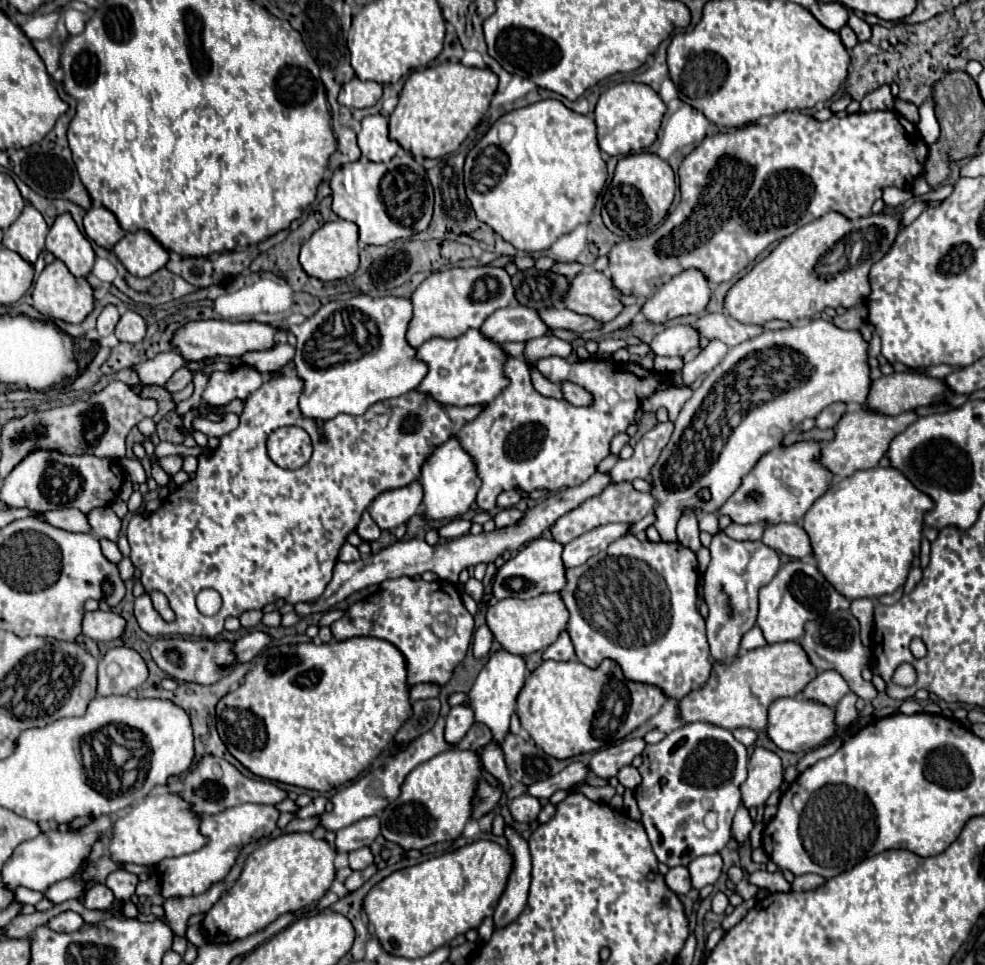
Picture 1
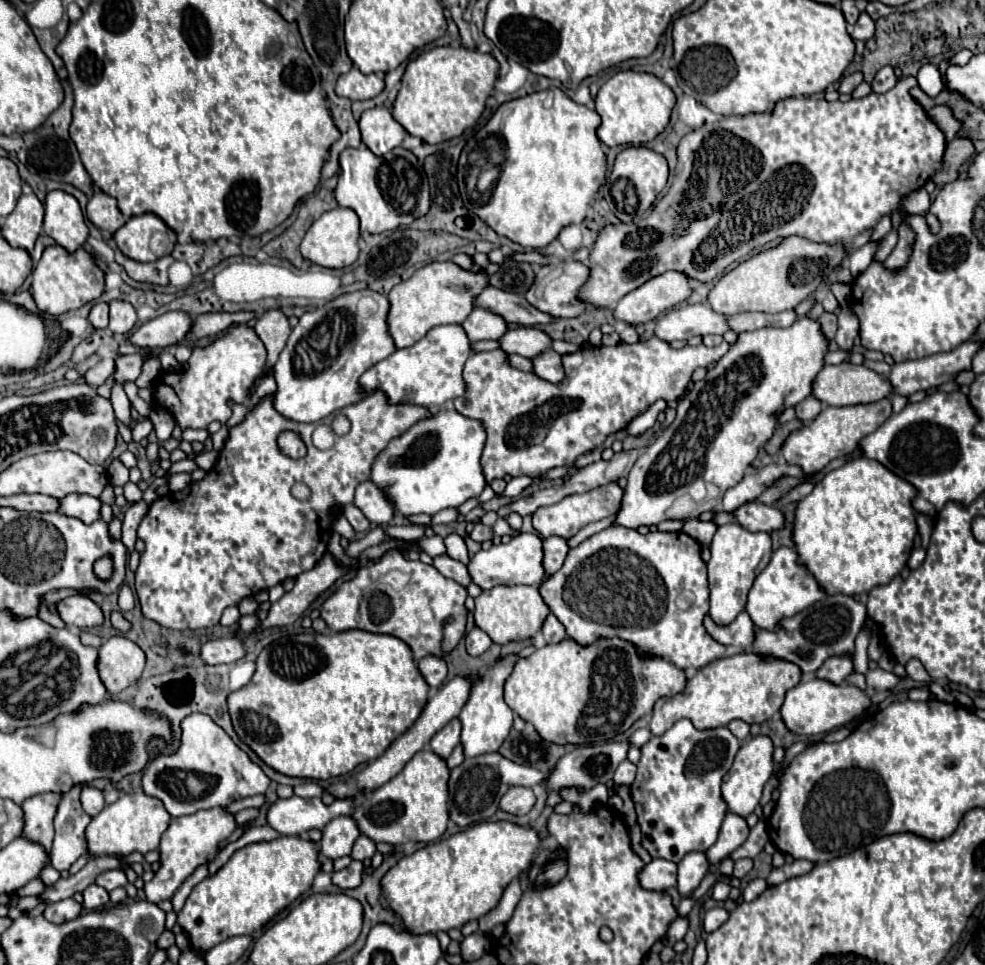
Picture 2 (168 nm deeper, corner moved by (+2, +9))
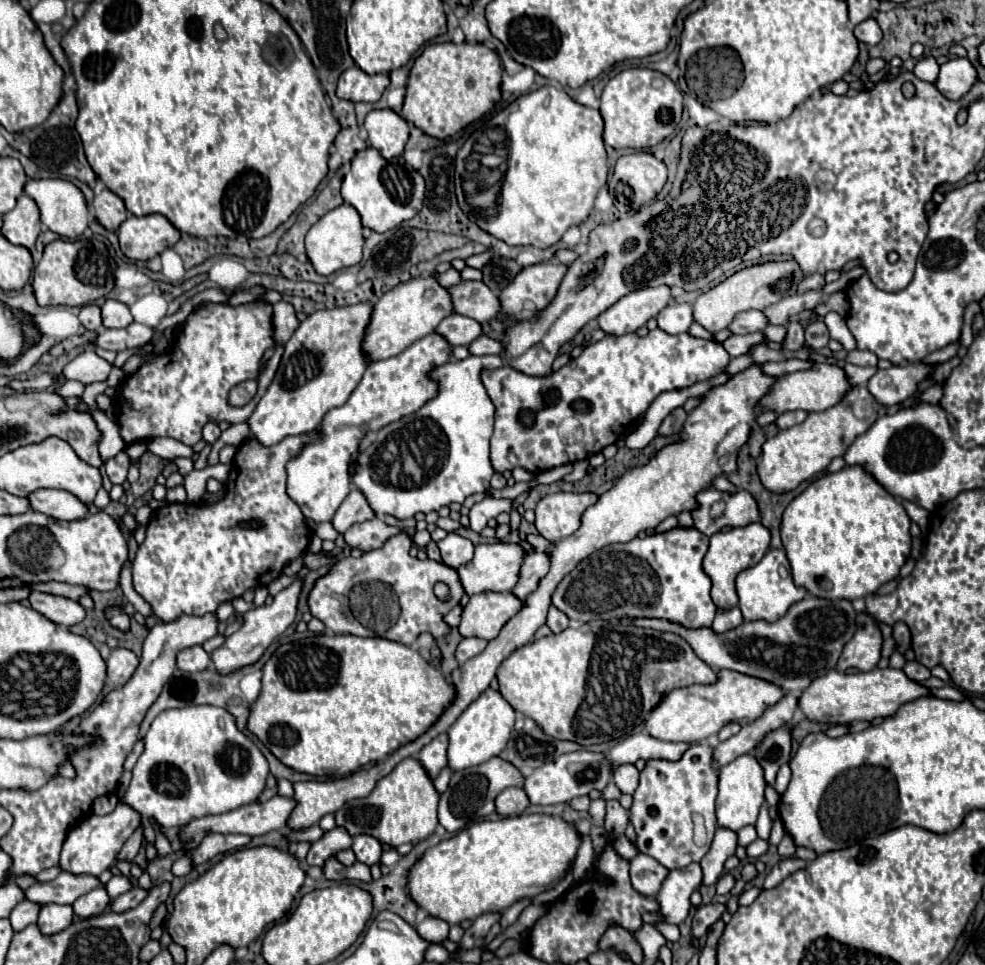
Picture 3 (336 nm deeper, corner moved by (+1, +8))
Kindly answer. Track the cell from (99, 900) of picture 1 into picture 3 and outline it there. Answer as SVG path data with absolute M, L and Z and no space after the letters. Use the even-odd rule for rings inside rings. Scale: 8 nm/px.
M93 888L91 892L79 896L71 906L79 918L91 918L91 916L103 914L107 910L109 902L111 902L111 898L107 896L105 888Z

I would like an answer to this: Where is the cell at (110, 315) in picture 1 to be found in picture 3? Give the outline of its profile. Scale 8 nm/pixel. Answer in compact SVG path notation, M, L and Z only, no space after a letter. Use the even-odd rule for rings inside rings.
M87 304L87 306L83 306L81 312L79 312L79 320L81 320L81 324L83 324L87 330L97 330L97 328L101 328L103 320L101 320L101 310L99 310L99 306L97 306L97 304Z

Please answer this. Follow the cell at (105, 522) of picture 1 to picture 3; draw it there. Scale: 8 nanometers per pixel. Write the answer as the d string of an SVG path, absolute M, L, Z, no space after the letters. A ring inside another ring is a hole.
M39 488L39 490L31 492L27 496L27 500L35 512L47 514L55 520L79 520L79 518L85 518L85 514L87 514L85 504L65 490Z

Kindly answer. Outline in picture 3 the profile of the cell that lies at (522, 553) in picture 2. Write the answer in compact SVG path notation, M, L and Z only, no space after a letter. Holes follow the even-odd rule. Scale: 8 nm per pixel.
M487 542L475 546L475 556L469 564L463 564L463 568L457 568L459 582L467 596L481 594L481 592L509 592L517 584L519 566L523 562L523 548L517 544L507 542Z

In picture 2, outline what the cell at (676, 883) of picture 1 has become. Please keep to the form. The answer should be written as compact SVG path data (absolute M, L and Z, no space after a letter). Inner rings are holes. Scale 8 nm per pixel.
M652 859L652 863L648 863L642 869L640 885L652 891L666 891L668 887L674 887L674 883L678 881L676 871L678 871L676 863L670 863L666 859Z

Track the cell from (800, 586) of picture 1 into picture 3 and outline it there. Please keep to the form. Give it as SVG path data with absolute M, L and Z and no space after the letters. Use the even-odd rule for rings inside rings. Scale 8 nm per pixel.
M769 548L767 554L761 558L761 562L757 562L751 568L741 570L737 574L735 584L737 584L737 594L739 594L739 608L745 620L767 620L767 622L777 620L779 616L787 612L791 604L803 600L803 596L807 594L805 588L797 588L793 584L787 556L783 550L777 550L777 548Z

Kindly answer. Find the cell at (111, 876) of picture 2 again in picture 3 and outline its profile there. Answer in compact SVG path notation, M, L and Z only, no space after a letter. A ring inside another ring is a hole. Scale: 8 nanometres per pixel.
M61 872L55 880L45 884L33 884L25 890L25 898L35 904L73 904L79 896L87 894L93 888L99 888L99 880L95 876L71 876L69 872Z

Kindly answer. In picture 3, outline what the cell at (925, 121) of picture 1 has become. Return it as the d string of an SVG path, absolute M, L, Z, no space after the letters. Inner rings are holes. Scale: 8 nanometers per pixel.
M933 56L923 58L923 60L919 60L919 62L915 64L913 74L915 74L917 78L925 80L925 82L935 82L935 80L937 80L937 74L939 74L939 64L935 62Z

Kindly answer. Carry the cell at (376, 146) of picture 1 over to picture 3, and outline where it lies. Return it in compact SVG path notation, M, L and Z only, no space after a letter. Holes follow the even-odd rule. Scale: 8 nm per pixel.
M371 110L365 118L365 128L369 132L369 144L379 150L383 158L395 158L403 154L409 140L409 126L405 118L393 110Z

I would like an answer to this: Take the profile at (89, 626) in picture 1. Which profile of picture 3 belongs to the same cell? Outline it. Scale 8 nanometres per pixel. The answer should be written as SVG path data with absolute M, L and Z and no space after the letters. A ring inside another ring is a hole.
M31 590L29 594L31 608L43 614L47 620L63 626L73 626L85 618L85 610L79 602L55 596L55 594L45 594L45 592L35 592Z

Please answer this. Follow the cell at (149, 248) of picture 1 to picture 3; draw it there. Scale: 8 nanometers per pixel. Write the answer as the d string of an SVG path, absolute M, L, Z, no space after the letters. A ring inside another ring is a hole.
M149 214L149 216L141 216L141 218L129 216L129 218L121 224L117 236L119 236L121 252L123 252L127 258L131 258L131 260L151 260L153 256L161 254L165 248L173 246L173 244L181 238L179 230L177 230L165 216L161 216L161 214Z

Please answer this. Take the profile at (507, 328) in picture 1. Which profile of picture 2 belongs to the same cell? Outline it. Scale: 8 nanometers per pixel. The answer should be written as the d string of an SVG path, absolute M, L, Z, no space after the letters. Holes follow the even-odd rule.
M476 307L462 323L462 327L466 329L472 343L480 339L500 339L508 331L506 323L502 323L494 311L482 311L482 307Z

